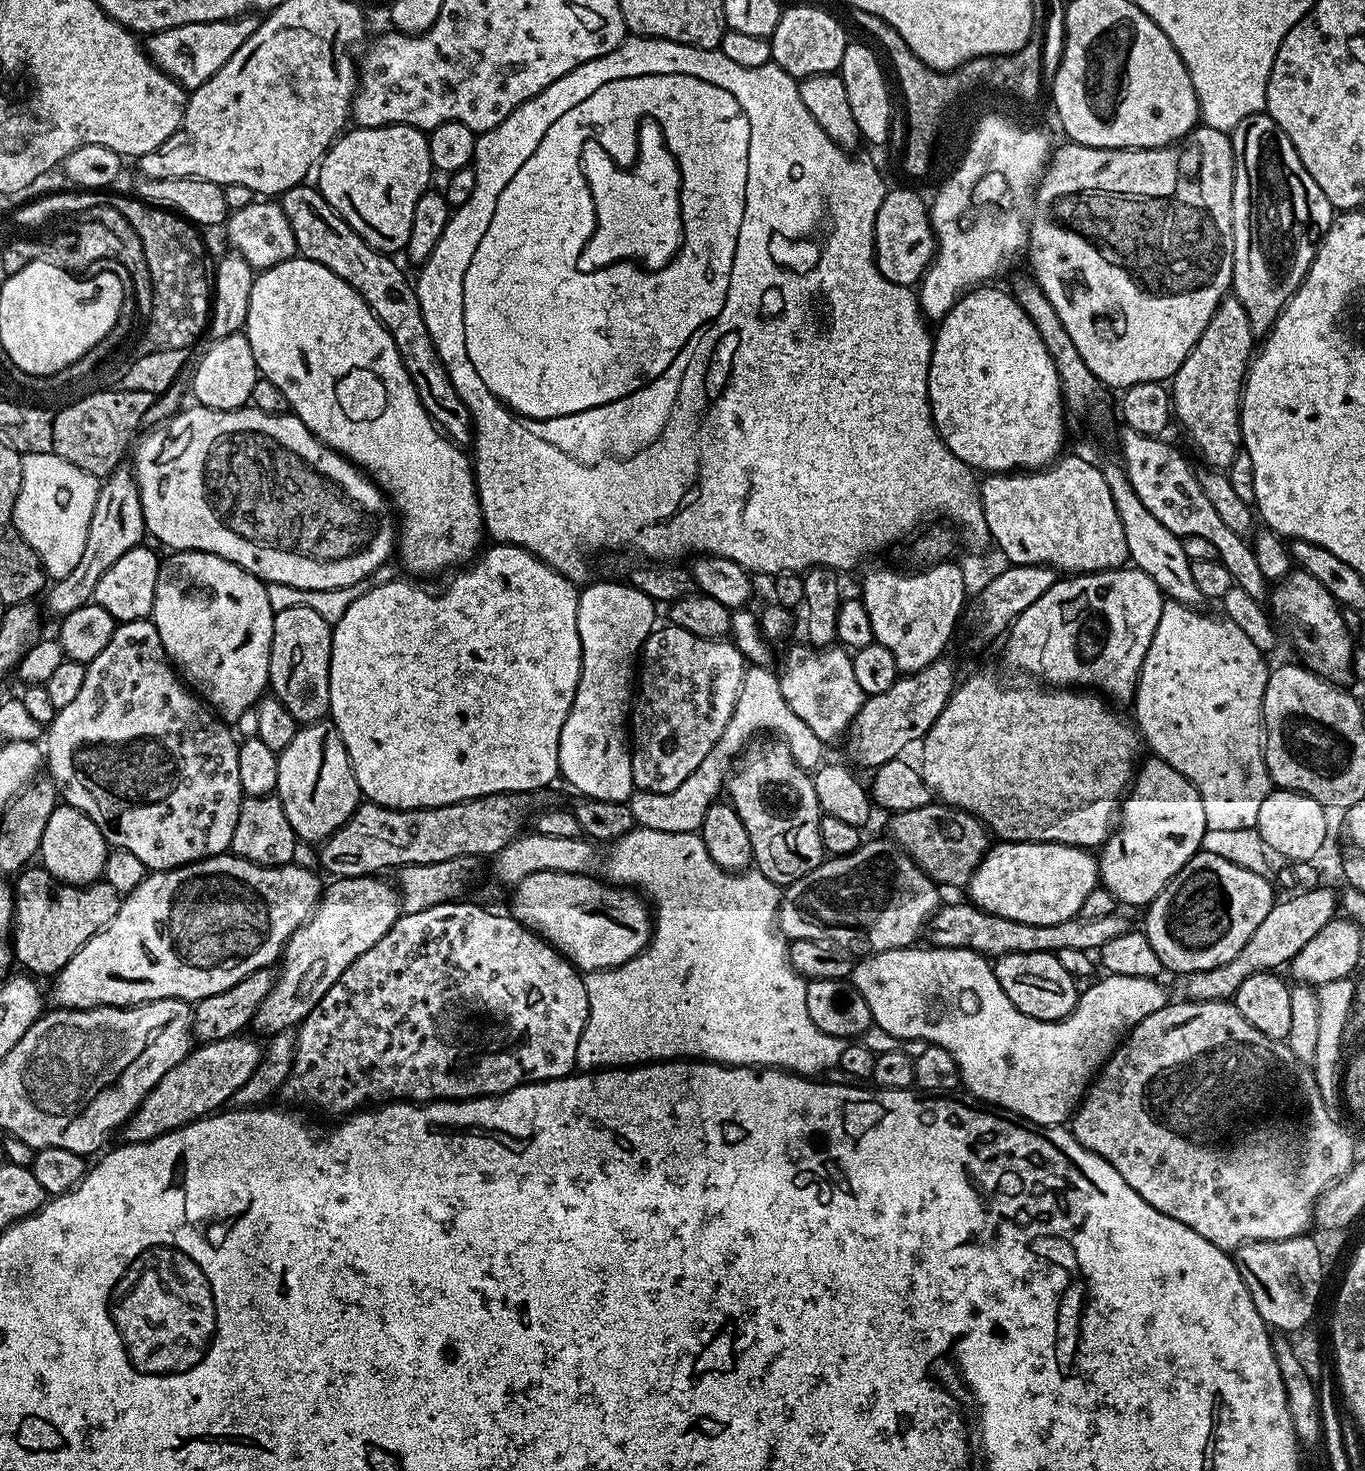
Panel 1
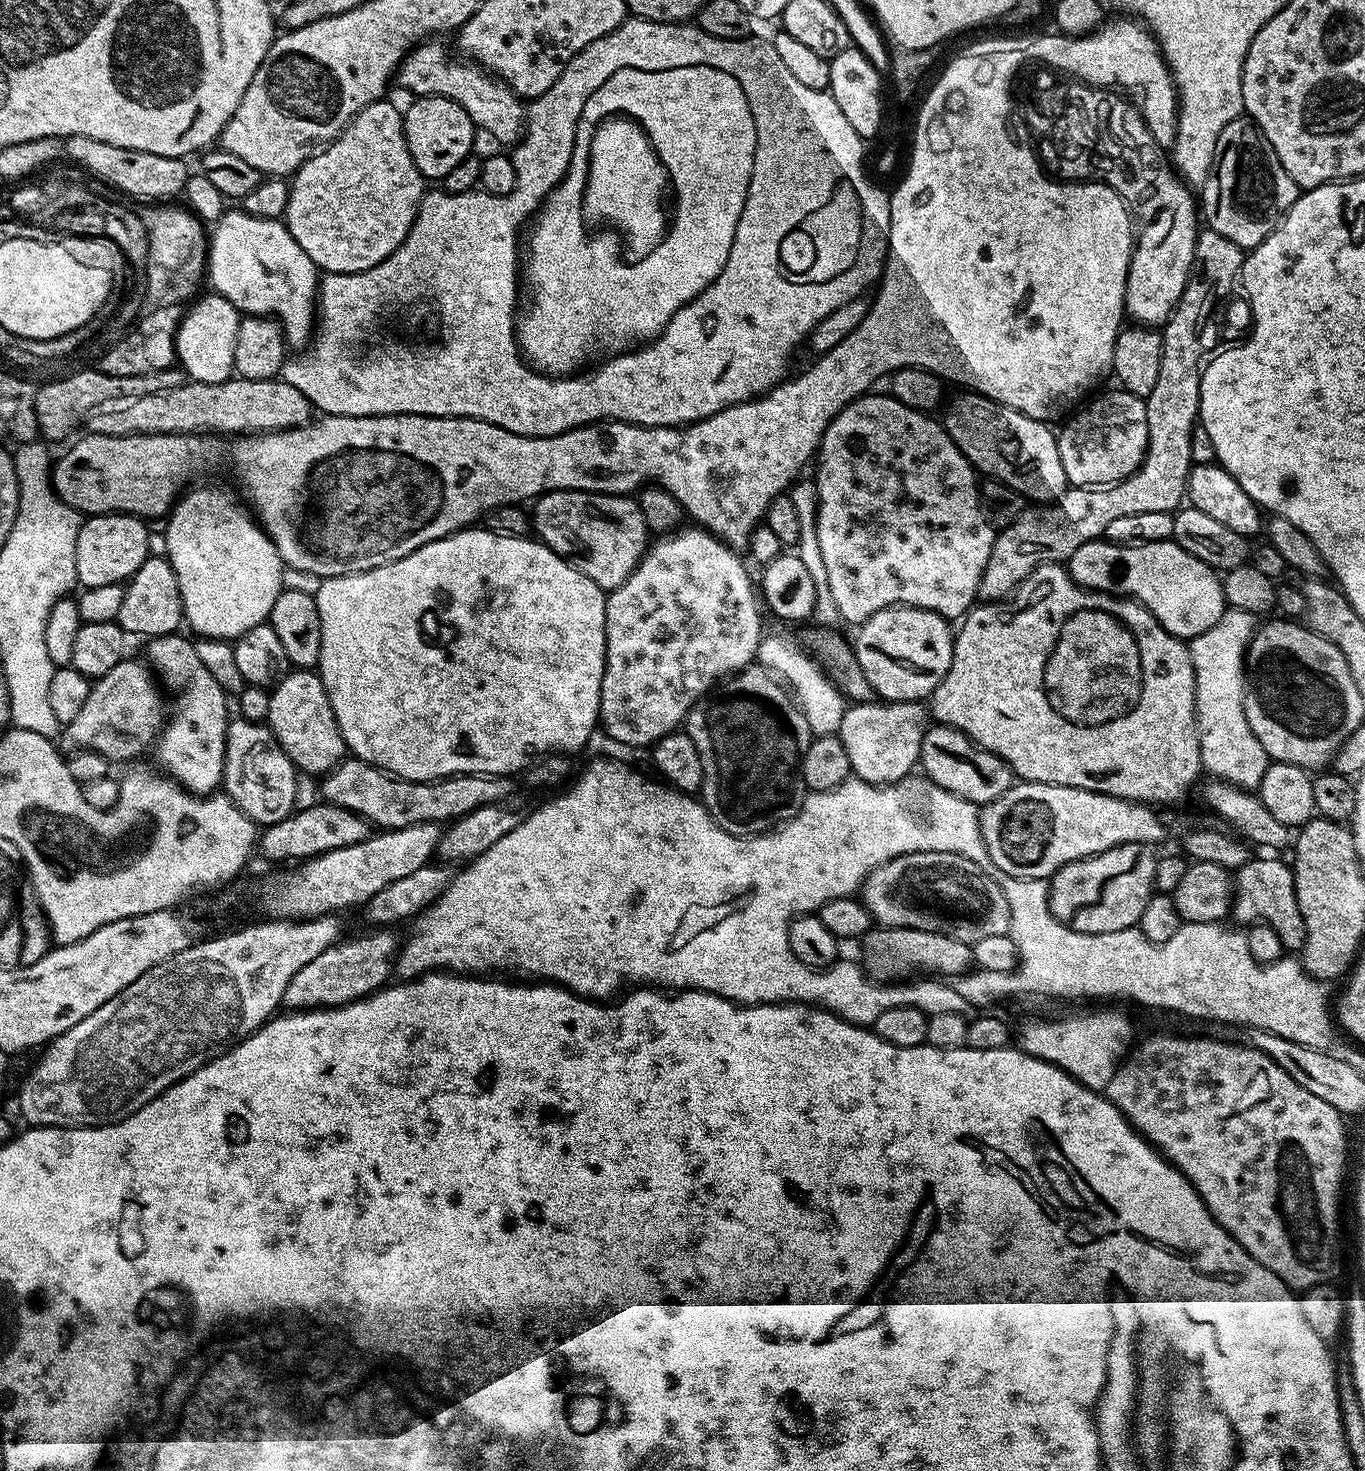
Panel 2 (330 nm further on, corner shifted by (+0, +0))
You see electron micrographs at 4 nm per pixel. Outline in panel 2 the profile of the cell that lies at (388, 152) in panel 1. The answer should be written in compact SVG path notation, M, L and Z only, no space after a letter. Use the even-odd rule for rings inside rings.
M381 98L366 105L361 112L356 113L348 127L331 144L309 156L308 161L294 173L288 189L288 209L285 210L283 219L288 225L294 242L298 242L298 246L302 246L302 250L306 250L306 254L310 254L310 258L316 263L317 269L323 270L325 273L361 272L378 266L390 254L394 254L394 250L398 250L398 246L402 246L402 242L408 237L408 231L412 229L412 223L416 221L420 199L423 198L425 191L424 175L418 170L418 166L414 166L414 158L410 158L410 150L406 146L404 118L401 109L399 107L396 109L388 101L388 98Z

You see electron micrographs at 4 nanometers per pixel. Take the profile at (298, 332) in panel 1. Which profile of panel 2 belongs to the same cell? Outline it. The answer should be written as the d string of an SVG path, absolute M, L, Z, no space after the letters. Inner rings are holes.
M243 210L225 211L215 221L210 232L206 276L214 287L215 295L225 296L241 314L271 316L284 327L284 339L296 350L303 349L313 339L312 327L318 324L318 269L316 263L294 242L287 223L280 220L254 218Z

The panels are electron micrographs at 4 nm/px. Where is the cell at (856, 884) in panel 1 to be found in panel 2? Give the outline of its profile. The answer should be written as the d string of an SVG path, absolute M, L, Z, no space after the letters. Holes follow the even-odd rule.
M915 852L902 854L893 860L879 864L864 880L858 892L864 909L872 915L877 925L885 928L913 928L937 932L954 938L963 944L977 944L982 938L994 938L998 934L1008 935L1010 906L1006 906L1006 894L970 858L956 852Z

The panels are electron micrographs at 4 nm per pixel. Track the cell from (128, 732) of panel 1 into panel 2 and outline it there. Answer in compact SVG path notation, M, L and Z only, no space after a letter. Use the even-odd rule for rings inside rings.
M184 634L154 636L147 644L147 663L159 683L176 695L176 709L173 712L171 709L170 719L154 745L154 753L160 759L159 767L187 792L195 796L213 795L224 782L229 697L210 671L202 666L193 641L187 640Z

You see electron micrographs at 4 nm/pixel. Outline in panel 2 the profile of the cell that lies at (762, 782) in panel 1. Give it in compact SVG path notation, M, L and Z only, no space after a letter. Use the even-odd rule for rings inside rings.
M741 668L717 684L688 711L686 731L702 758L702 803L722 830L735 836L761 836L796 817L806 795L800 760L814 737L791 691L768 669Z

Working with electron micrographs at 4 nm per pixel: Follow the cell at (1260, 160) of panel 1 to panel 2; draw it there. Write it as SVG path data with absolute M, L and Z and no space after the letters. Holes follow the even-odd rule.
M1241 114L1218 134L1210 178L1206 178L1198 196L1207 227L1222 234L1222 238L1230 238L1230 242L1242 249L1257 248L1280 225L1297 195L1294 178L1286 174L1282 162L1278 162L1278 154L1274 154L1274 146L1270 146L1251 118Z

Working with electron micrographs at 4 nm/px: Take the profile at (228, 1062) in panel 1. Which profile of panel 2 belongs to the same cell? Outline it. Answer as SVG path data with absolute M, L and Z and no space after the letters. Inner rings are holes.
M384 926L368 931L372 932L364 932L361 936L352 936L349 940L341 939L339 942L331 944L326 950L322 950L322 954L318 954L318 958L306 962L306 966L302 966L302 970L298 970L298 974L294 974L294 978L290 978L290 986L286 986L286 994L282 1001L283 1007L288 1010L341 1008L347 1004L353 1004L356 1000L365 999L385 987L393 975L396 953L400 950L402 940L399 935L396 937L392 933L395 931Z

